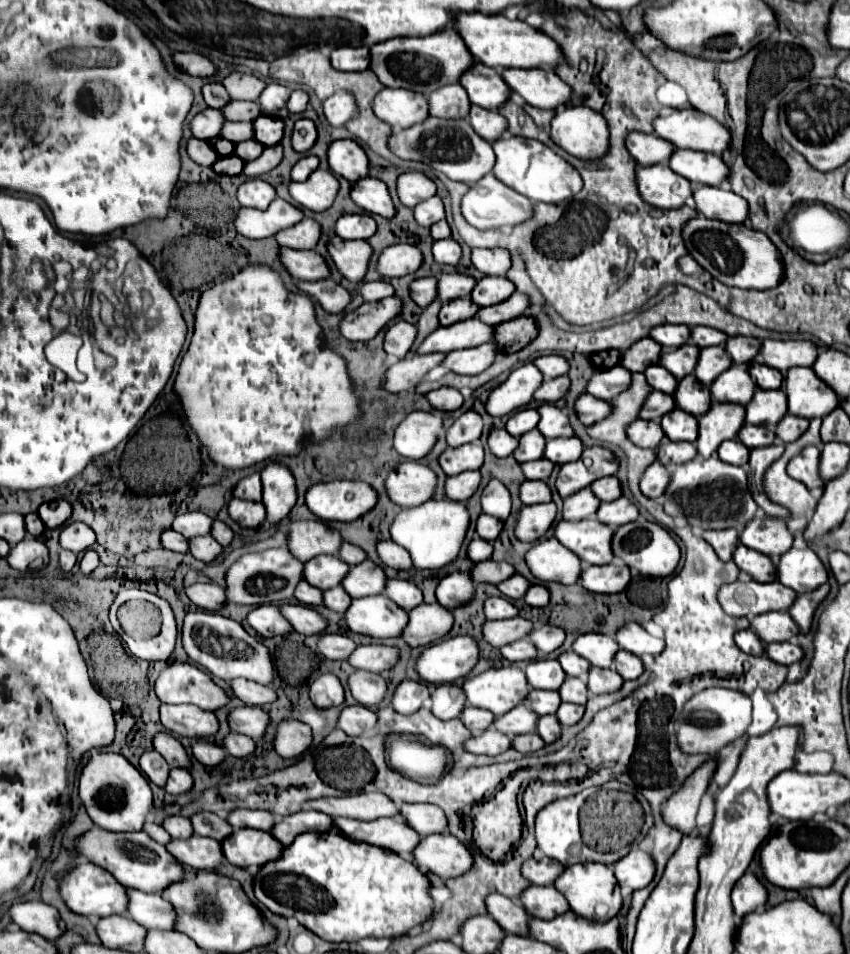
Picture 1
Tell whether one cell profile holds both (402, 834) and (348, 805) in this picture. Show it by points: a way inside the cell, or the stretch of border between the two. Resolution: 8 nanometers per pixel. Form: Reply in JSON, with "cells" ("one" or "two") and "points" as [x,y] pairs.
{"cells":"two","points":[[332,817],[347,817],[354,818],[357,820],[373,821],[377,818],[399,816]]}

